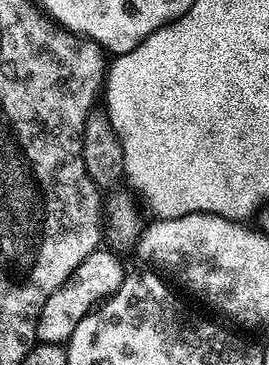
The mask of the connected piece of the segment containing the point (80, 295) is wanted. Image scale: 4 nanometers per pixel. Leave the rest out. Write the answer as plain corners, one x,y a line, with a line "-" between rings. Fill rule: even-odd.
97,250
93,254
89,254
89,258
85,258
85,262
81,262
81,266
77,266
77,270
73,270
71,277
56,292
49,294
49,302
45,302
37,322
35,334
38,343
66,345
67,341
71,339
73,330
77,330
77,322
81,322
81,318
85,318
121,286
125,267
123,268
122,262
115,257
118,255
114,251
103,251

